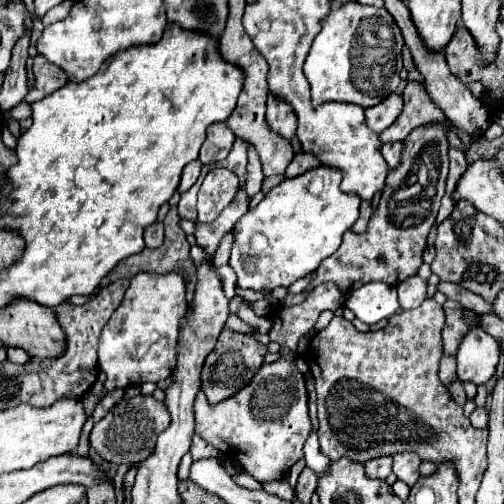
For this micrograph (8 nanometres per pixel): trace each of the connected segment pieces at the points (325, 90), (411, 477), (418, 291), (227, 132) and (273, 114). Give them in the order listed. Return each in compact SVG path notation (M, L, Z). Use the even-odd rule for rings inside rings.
M349 1L345 5L335 7L323 23L323 29L313 39L313 45L307 53L303 73L311 83L311 99L313 105L323 101L343 101L355 103L361 107L373 107L381 103L387 95L397 91L401 81L399 73L403 69L401 49L405 47L405 39L395 19L385 11L385 7L369 7L359 1ZM353 63L361 79L369 83L353 83Z
M413 453L395 455L393 457L393 473L397 475L399 481L403 481L411 487L419 479L419 463L421 463L421 459Z
M415 275L413 279L399 283L397 293L399 293L401 309L415 309L427 299L427 281L421 279L419 275Z
M225 123L209 125L207 139L205 139L205 143L201 147L201 153L199 153L201 163L215 163L215 161L225 159L231 151L233 141L235 141L235 135Z
M267 97L267 125L273 133L277 133L279 137L287 139L289 143L295 137L295 129L297 129L297 117L293 115L293 111L289 111L289 105L275 99L275 97Z

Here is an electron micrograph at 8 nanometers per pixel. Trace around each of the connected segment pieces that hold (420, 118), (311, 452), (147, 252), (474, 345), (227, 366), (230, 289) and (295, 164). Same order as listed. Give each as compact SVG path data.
M412 81L408 82L404 88L404 108L401 115L397 117L397 121L385 129L379 139L383 143L391 143L391 141L403 141L405 135L409 135L409 131L413 131L413 127L419 127L421 123L433 123L433 121L443 121L449 127L449 139L451 139L451 147L455 147L460 151L463 150L464 144L459 135L455 131L451 131L451 123L447 121L445 113L439 109L437 103L431 99L426 91L425 85Z
M311 433L307 443L305 443L305 461L307 465L317 473L317 475L323 475L327 473L327 467L329 467L329 457L325 457L321 451L319 451L319 441L317 441L317 435Z
M169 213L169 215L165 217L165 243L163 243L161 247L157 247L157 249L143 249L141 253L131 255L131 257L127 257L127 259L123 259L121 263L117 263L117 267L115 267L109 275L105 275L105 279L101 281L101 287L111 285L113 281L123 279L123 277L125 277L125 279L131 279L131 277L137 275L139 271L169 273L169 271L187 269L187 265L189 265L189 273L187 273L187 301L191 303L191 301L193 301L193 295L195 295L195 285L197 285L197 267L193 265L193 259L191 259L189 251L191 251L191 245L189 245L189 241L187 241L185 231L181 229L181 217L179 217L179 213Z
M471 327L457 349L457 377L473 381L475 385L487 383L499 363L499 345L481 327Z
M231 333L233 341L217 341L217 347L207 355L203 371L201 371L201 391L207 395L209 403L219 403L221 399L227 399L229 395L235 395L237 389L245 387L249 379L257 373L257 369L263 363L263 355L267 353L267 347L259 341L237 341L237 333Z
M213 265L213 269L219 273L221 277L221 287L223 287L223 293L227 295L227 299L231 299L235 295L235 273L229 265L223 265L223 267L217 267Z
M299 151L299 153L295 153L293 161L289 163L285 177L295 177L295 175L301 175L301 173L305 173L307 169L313 169L313 167L317 167L317 165L319 165L319 159L317 159L315 155L309 155L309 153Z

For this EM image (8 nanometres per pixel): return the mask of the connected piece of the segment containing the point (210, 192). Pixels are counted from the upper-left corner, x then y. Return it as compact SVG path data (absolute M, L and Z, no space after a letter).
M213 169L205 177L199 189L197 223L213 223L219 213L235 199L239 189L239 177L229 169Z

